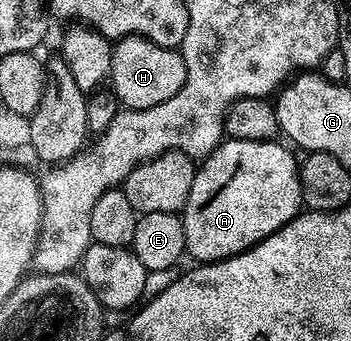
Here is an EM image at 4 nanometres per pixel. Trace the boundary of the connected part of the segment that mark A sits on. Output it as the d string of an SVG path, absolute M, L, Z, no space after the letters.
M226 139L218 144L211 155L205 156L197 164L192 181L192 193L188 193L188 201L181 212L182 224L184 225L184 237L186 238L186 250L189 258L194 258L199 264L218 263L222 259L230 259L234 255L239 255L241 251L247 251L249 247L254 247L260 241L264 241L269 235L275 235L288 221L292 221L295 215L299 214L303 206L302 190L298 180L299 160L294 159L295 152L289 146L281 147L278 141L240 141L239 139Z

